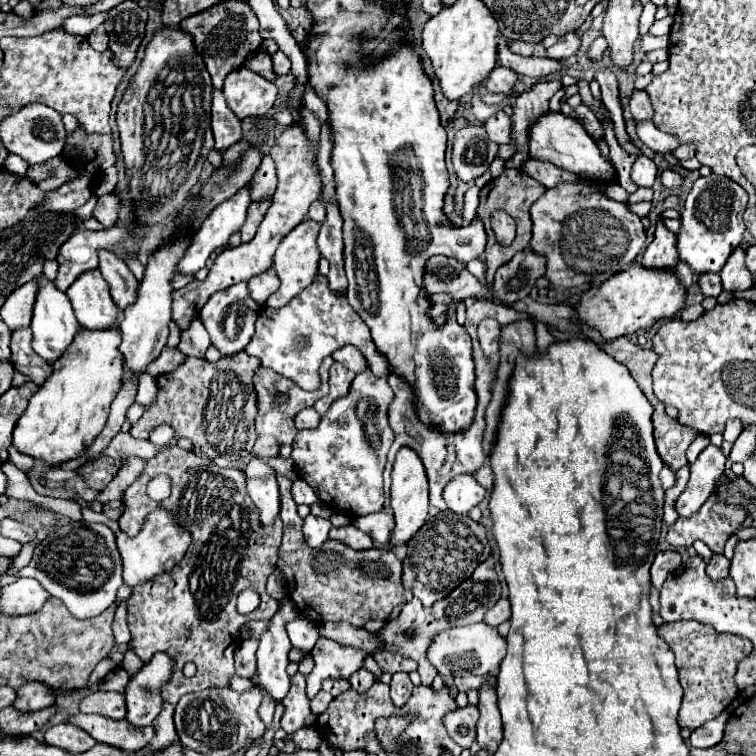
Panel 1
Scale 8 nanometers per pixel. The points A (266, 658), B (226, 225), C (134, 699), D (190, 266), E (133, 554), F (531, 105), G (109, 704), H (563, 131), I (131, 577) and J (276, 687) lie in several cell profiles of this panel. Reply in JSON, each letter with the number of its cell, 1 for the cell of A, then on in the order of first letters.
{"A":1,"B":2,"C":3,"D":2,"E":4,"F":5,"G":6,"H":7,"I":4,"J":1}

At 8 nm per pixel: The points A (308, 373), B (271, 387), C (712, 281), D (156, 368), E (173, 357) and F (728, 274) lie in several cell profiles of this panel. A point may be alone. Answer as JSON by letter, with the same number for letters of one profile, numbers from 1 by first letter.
{"A":1,"B":2,"C":3,"D":4,"E":4,"F":5}

